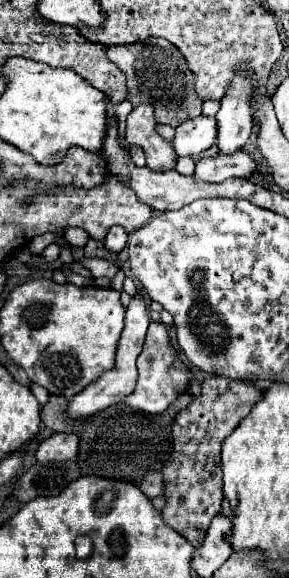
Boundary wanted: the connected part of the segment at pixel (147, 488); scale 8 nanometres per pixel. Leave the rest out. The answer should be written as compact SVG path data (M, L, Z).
M149 472L141 484L139 484L141 492L147 496L147 498L155 498L159 494L163 494L163 480L161 480L161 472Z

